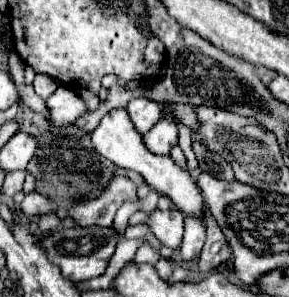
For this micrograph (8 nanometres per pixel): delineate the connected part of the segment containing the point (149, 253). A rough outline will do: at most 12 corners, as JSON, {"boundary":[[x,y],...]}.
{"boundary":[[144,244],[134,262],[156,264],[160,252],[156,252],[150,244]]}

